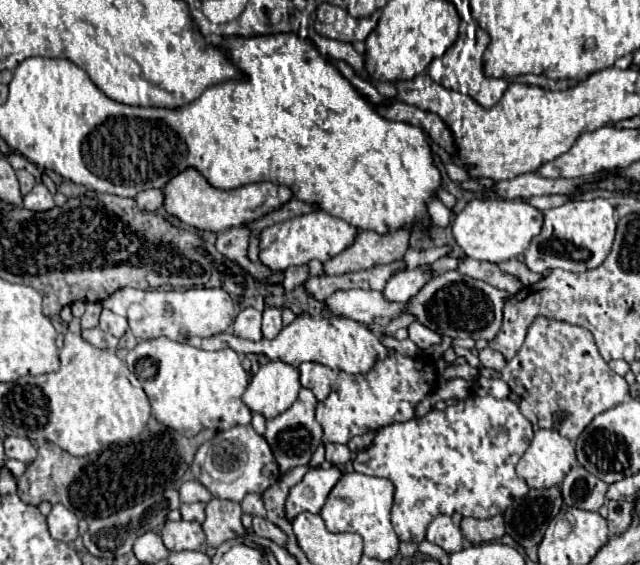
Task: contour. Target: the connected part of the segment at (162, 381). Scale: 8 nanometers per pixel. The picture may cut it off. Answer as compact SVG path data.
M160 337L140 341L128 351L126 363L130 381L142 387L150 399L154 419L180 435L194 437L202 429L222 431L234 425L248 425L252 419L250 409L242 401L242 393L248 387L248 375L242 369L238 353L232 349L210 353Z

